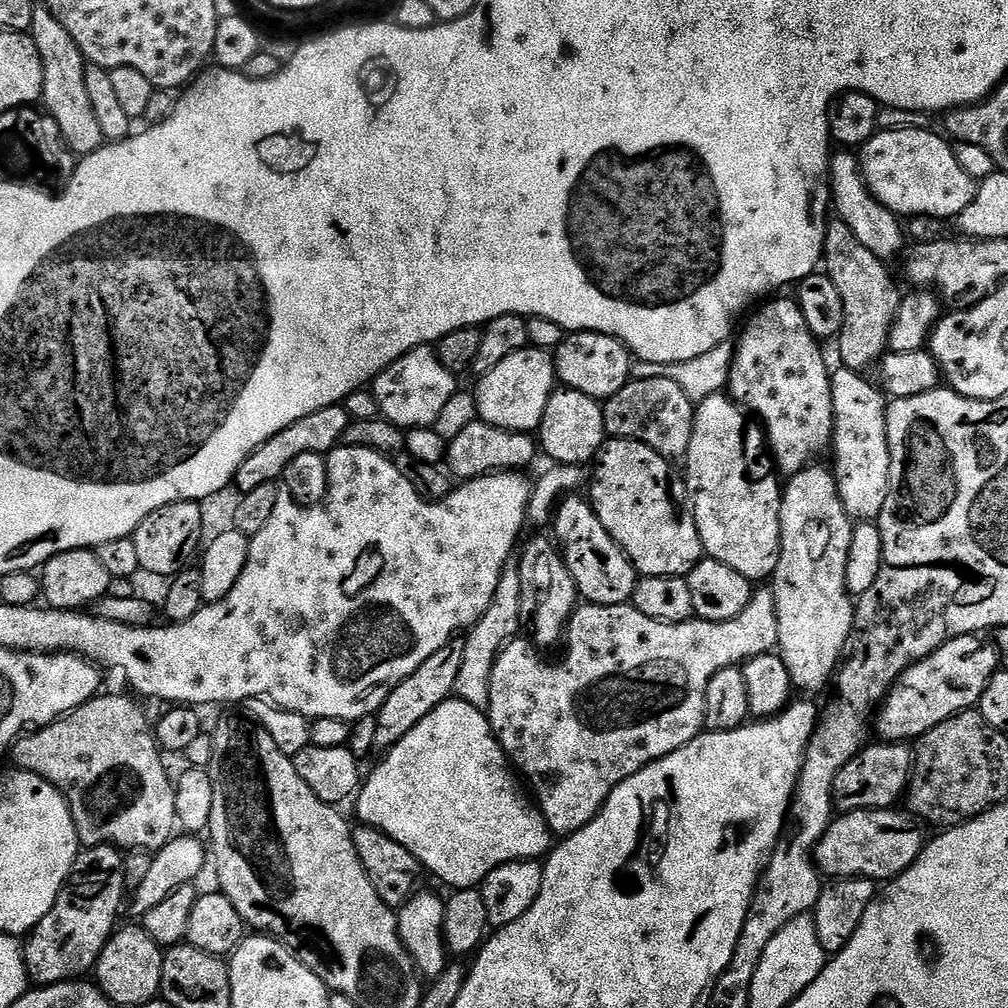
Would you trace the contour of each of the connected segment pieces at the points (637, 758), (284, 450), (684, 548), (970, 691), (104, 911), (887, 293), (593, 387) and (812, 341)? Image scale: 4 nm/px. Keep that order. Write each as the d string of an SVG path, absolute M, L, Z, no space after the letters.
M768 586L757 587L750 602L746 602L746 610L726 622L693 618L681 624L667 624L638 614L631 603L581 603L568 620L568 649L561 664L539 660L525 640L512 640L498 654L490 674L486 715L511 767L526 784L528 779L534 803L556 838L582 830L600 812L605 798L626 778L700 735L704 728L706 686L718 670L743 666L758 654L777 651L780 642L776 603Z
M335 404L326 406L322 410L314 410L314 414L306 414L306 418L298 418L298 422L286 426L286 430L278 430L274 438L255 448L246 458L246 462L238 466L238 474L234 481L237 493L243 494L255 490L258 486L276 484L283 477L284 468L290 466L290 462L294 462L294 458L300 457L301 454L331 452L340 444L342 434L346 434L346 426L349 422L347 410L340 404Z
M609 439L600 447L590 472L592 510L641 577L686 578L704 556L696 520L686 503L685 485L672 477L672 468L650 446Z
M979 635L959 636L947 640L942 647L922 658L896 679L887 698L874 716L874 732L884 742L916 742L934 726L952 716L975 709L982 698L982 690L1001 667L995 643L983 644Z
M111 844L84 848L76 857L75 871L67 882L70 890L60 892L50 914L27 933L22 951L28 979L33 985L76 982L95 969L106 942L118 927L116 915L120 912L120 903L126 900L124 859L121 849Z
M839 218L829 219L824 235L823 271L834 282L838 290L838 298L842 298L844 324L840 327L840 361L843 367L863 373L877 363L889 351L888 335L892 323L896 321L898 306L902 292L888 274L889 265L879 260L873 252L866 250L858 238L854 238L854 230L846 226Z
M573 332L565 335L555 350L554 359L556 378L563 387L573 388L601 402L618 394L618 390L628 384L634 363L632 353L623 342L601 332Z
M780 298L764 302L769 304L761 303L747 317L748 325L745 326L740 341L735 341L734 344L726 392L749 413L752 411L754 415L760 416L765 430L768 431L768 444L772 447L773 458L776 459L777 466L785 472L785 477L791 478L794 473L801 472L803 468L819 461L820 455L824 451L827 453L832 447L834 430L832 378L830 367L828 368L827 362L824 361L824 352L820 349L821 341L810 330L810 326L806 326L806 318L799 303L795 299L776 299Z

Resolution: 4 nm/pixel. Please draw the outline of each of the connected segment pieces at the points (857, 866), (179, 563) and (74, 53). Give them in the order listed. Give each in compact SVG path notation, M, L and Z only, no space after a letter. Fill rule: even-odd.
M863 808L837 815L816 847L817 869L828 878L863 878L873 882L895 880L918 859L926 843L921 821L907 811L896 811L892 808Z
M179 500L154 510L154 514L150 514L137 526L132 541L138 549L138 562L145 573L148 571L152 576L171 578L177 572L184 571L191 561L188 559L192 555L195 557L201 547L200 535L204 532L204 512L200 508L203 507L197 501Z
M37 6L34 10L30 35L34 46L38 46L38 54L42 58L43 107L48 115L54 118L54 122L58 122L58 130L67 142L68 149L77 157L89 156L104 147L106 141L98 127L98 118L94 118L90 98L86 95L84 55L80 53L78 46L74 46L74 38L70 38L70 34L62 30L62 22L58 22L58 18L54 18L54 14L50 14L50 10L43 6Z

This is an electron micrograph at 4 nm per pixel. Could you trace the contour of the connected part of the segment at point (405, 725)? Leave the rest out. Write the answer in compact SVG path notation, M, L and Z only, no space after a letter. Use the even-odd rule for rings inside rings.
M453 638L449 644L442 646L442 650L430 654L430 658L426 658L426 662L422 662L414 674L407 676L389 694L380 711L375 713L378 722L377 749L387 750L395 746L402 738L406 738L406 734L410 734L410 730L414 730L414 726L418 726L418 722L422 722L422 718L426 718L426 714L430 714L430 710L434 710L455 693L458 670L462 670L463 653L463 639Z

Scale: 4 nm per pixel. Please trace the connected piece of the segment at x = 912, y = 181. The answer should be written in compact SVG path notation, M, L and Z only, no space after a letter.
M889 128L877 131L858 152L860 173L864 176L868 193L901 218L937 216L940 220L948 220L951 216L952 219L960 217L962 210L970 206L978 184L970 178L970 174L966 174L966 170L962 170L962 166L958 166L953 145L943 135L940 136L935 136L928 128Z

